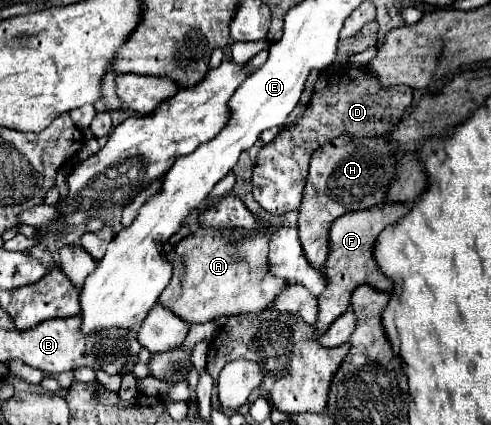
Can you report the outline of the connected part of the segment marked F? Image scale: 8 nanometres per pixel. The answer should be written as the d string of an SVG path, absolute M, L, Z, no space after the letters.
M383 203L383 205L371 207L371 209L365 209L365 211L347 213L333 223L333 227L329 231L331 251L329 251L329 259L325 263L327 287L319 295L319 319L315 323L315 333L313 333L315 339L319 339L321 333L325 333L329 329L329 325L349 309L349 297L353 295L355 287L367 283L379 291L393 289L393 283L387 281L387 277L381 273L381 269L377 269L377 261L373 257L373 243L377 241L379 233L387 225L395 225L409 211L411 211L409 203Z

